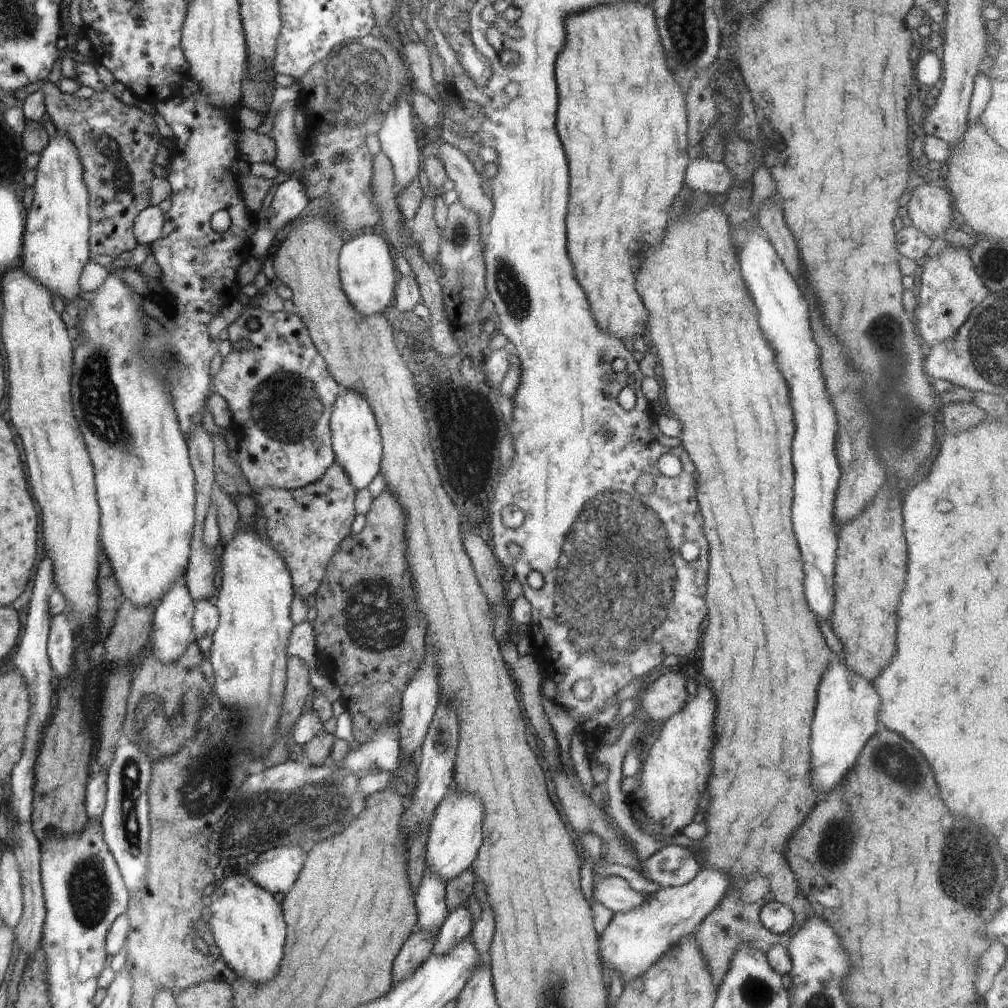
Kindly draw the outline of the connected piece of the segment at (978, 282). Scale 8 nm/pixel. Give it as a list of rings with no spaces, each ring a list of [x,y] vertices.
[[[947,246],[940,252],[938,258],[926,257],[926,260],[917,276],[916,300],[918,303],[914,323],[917,333],[929,347],[944,340],[952,340],[962,328],[962,324],[968,320],[970,313],[990,292],[974,270],[968,248],[962,250],[962,248]]]

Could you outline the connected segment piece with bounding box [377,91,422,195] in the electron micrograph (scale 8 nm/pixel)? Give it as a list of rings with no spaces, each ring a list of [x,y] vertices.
[[[411,91],[404,92],[394,108],[386,114],[380,130],[377,132],[381,144],[381,151],[390,159],[394,172],[394,184],[396,184],[396,194],[399,195],[412,180],[418,177],[418,172],[422,167],[420,154],[422,142],[418,136],[418,120],[410,101]]]

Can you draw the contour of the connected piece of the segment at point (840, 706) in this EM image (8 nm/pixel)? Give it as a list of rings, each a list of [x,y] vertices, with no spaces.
[[[833,656],[832,664],[822,676],[818,688],[818,704],[810,740],[810,782],[822,794],[828,794],[844,778],[844,774],[850,772],[870,737],[882,728],[878,722],[880,696],[874,686],[854,674],[839,656]]]

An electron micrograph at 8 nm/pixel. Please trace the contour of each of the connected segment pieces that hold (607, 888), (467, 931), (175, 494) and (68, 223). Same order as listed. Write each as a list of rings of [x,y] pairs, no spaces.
[[[612,875],[592,884],[592,892],[594,898],[614,913],[640,908],[646,895],[634,891],[622,877]]]
[[[460,906],[448,912],[442,928],[438,931],[431,954],[446,956],[454,952],[454,948],[462,944],[462,940],[471,934],[472,926],[474,926],[474,920],[468,906]]]
[[[111,272],[108,278],[102,282],[102,286],[96,290],[94,298],[90,301],[90,310],[86,312],[84,320],[80,322],[78,334],[82,336],[82,342],[78,344],[78,356],[74,356],[74,412],[78,412],[78,420],[82,420],[82,432],[86,432],[86,444],[90,444],[90,456],[94,456],[94,468],[98,468],[98,500],[102,500],[102,526],[101,526],[101,543],[102,556],[105,562],[113,568],[114,580],[117,580],[118,588],[122,589],[122,594],[126,601],[132,602],[134,606],[158,605],[164,595],[174,584],[174,580],[182,578],[185,574],[189,556],[191,553],[191,540],[193,536],[193,528],[196,522],[195,502],[196,502],[196,481],[194,471],[191,465],[189,446],[186,436],[182,434],[180,426],[178,426],[178,418],[176,412],[172,408],[172,400],[170,394],[166,392],[164,384],[160,382],[160,378],[156,374],[150,374],[148,366],[142,364],[142,352],[140,346],[146,338],[146,330],[144,330],[144,311],[142,310],[143,298],[140,298],[128,284],[124,284],[124,280]]]
[[[56,134],[40,153],[32,205],[24,217],[22,262],[34,280],[71,304],[78,296],[78,276],[90,261],[89,236],[92,221],[88,218],[88,190],[82,180],[82,164],[73,140]]]

